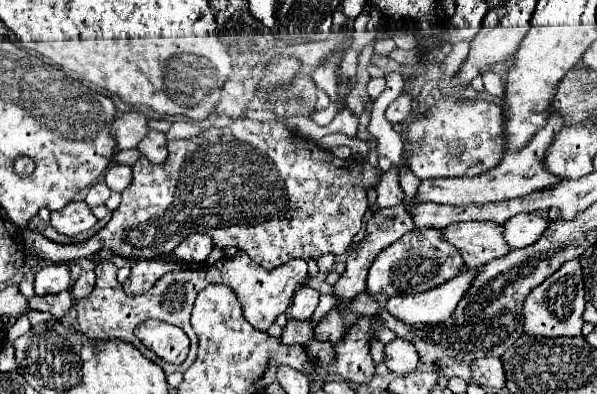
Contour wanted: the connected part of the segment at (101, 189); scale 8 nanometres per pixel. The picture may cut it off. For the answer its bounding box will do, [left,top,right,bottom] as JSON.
[85,181,111,207]

